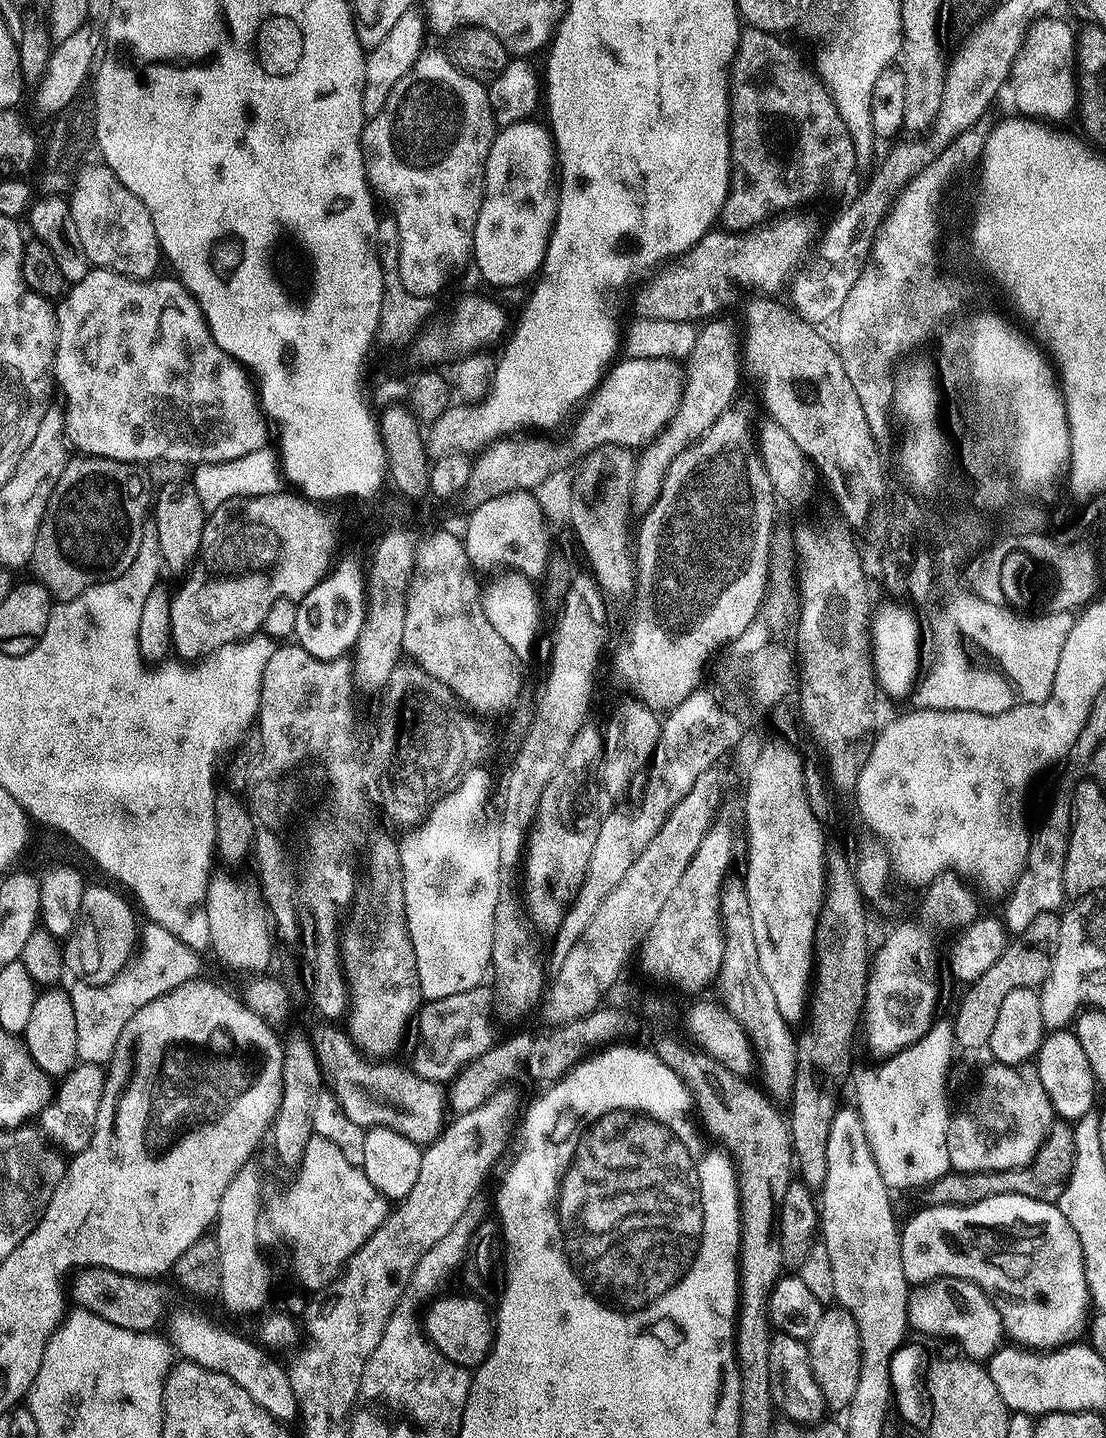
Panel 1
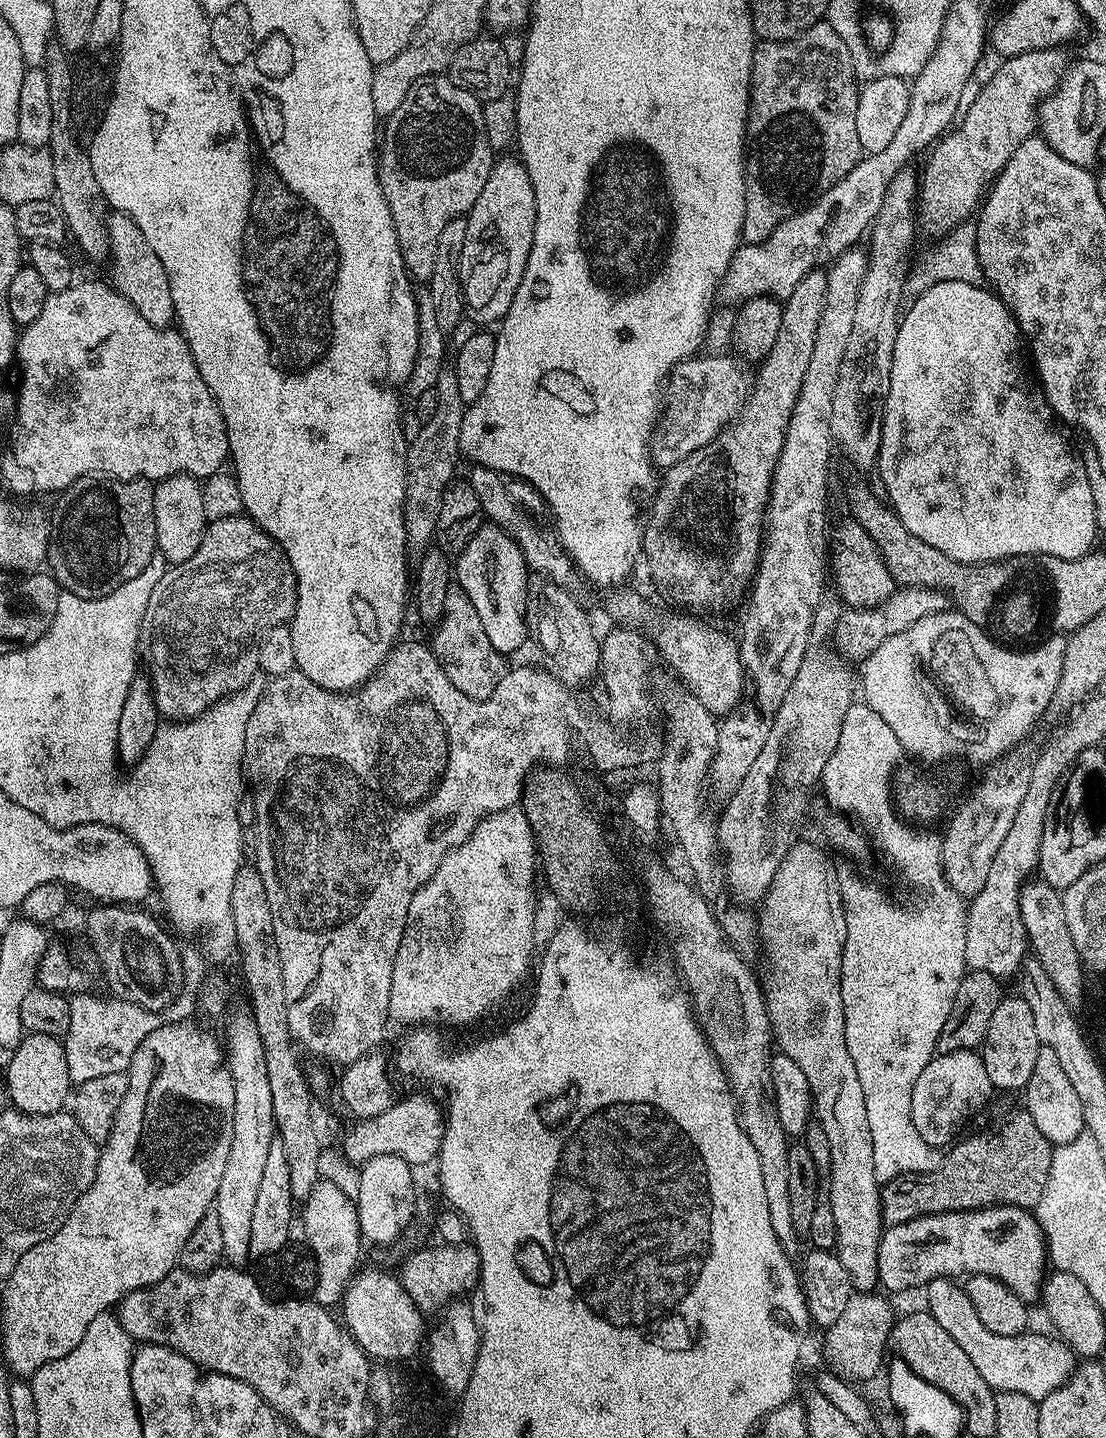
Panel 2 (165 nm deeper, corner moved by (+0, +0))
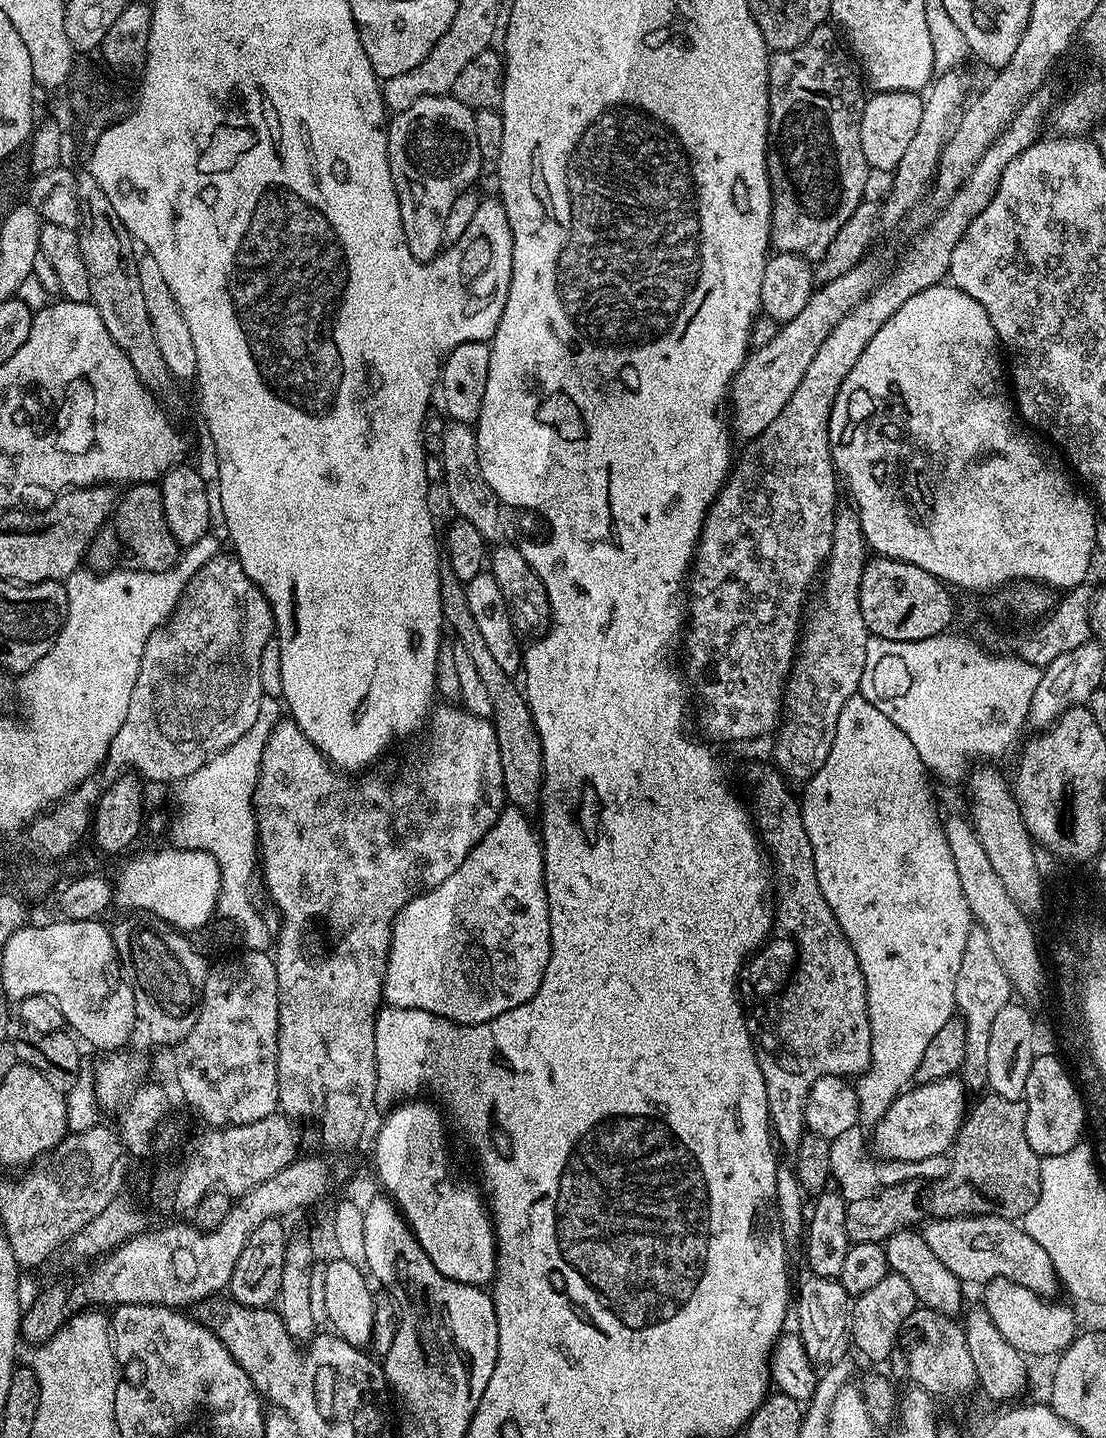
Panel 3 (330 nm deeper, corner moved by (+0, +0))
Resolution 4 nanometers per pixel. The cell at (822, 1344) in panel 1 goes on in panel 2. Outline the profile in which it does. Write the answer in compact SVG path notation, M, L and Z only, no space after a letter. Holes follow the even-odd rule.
M876 1290L853 1291L850 1302L846 1302L846 1310L842 1310L842 1318L838 1318L838 1322L834 1322L823 1333L824 1348L832 1359L833 1366L831 1367L841 1377L857 1382L856 1380L870 1379L879 1368L879 1372L881 1371L886 1360L884 1348L886 1352L889 1347L888 1336L892 1332L894 1323L892 1308L888 1305L887 1299L889 1300L887 1295Z

